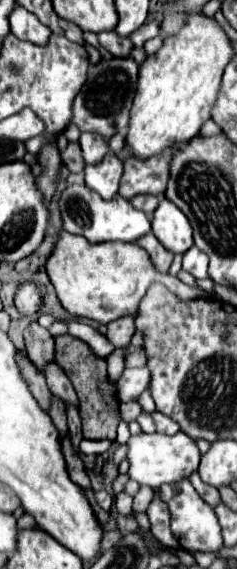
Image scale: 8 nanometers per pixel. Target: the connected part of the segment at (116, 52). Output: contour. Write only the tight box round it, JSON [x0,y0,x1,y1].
[98,31,134,57]

